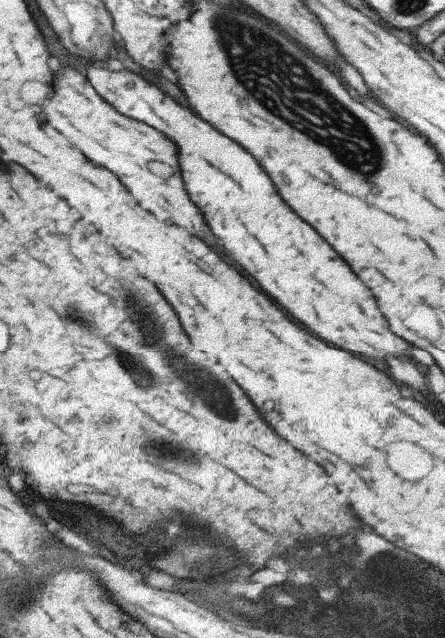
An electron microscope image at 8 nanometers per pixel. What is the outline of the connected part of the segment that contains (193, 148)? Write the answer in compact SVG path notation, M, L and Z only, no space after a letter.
M92 62L86 64L84 72L95 93L114 110L155 128L178 148L180 178L186 184L190 202L202 212L206 226L220 240L226 254L286 312L316 336L342 350L360 352L376 360L382 360L384 354L406 356L402 350L408 344L388 332L386 320L378 312L370 290L336 252L282 202L270 178L242 146L216 132L184 106L178 106L170 96L136 73L108 70Z

